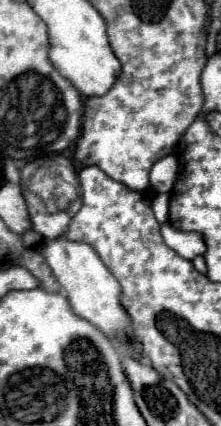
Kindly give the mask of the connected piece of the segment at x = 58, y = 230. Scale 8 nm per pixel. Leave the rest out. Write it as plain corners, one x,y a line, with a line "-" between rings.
79,184
77,186
78,197
70,203
66,211
60,213
34,213
32,215
32,225
34,231
42,233
42,237
46,237
48,241
64,235
68,231
68,223
70,219
79,211
82,206
82,200
79,193

